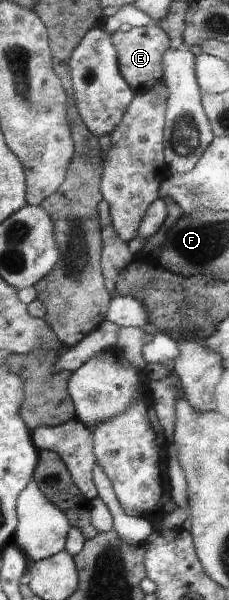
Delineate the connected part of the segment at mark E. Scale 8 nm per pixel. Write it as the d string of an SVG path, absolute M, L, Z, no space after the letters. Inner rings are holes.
M151 23L141 28L133 27L129 32L119 30L115 32L115 46L119 52L119 69L133 92L146 92L159 83L163 77L162 56L170 47L168 36L161 27Z

